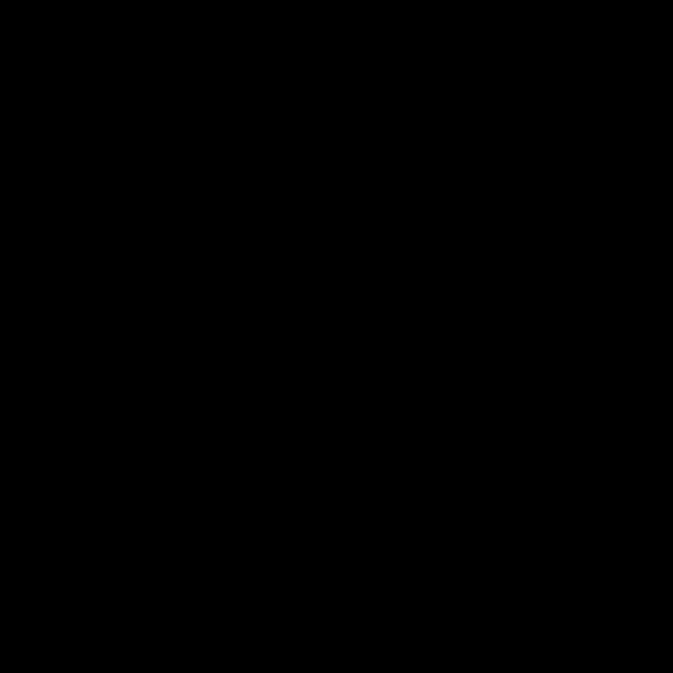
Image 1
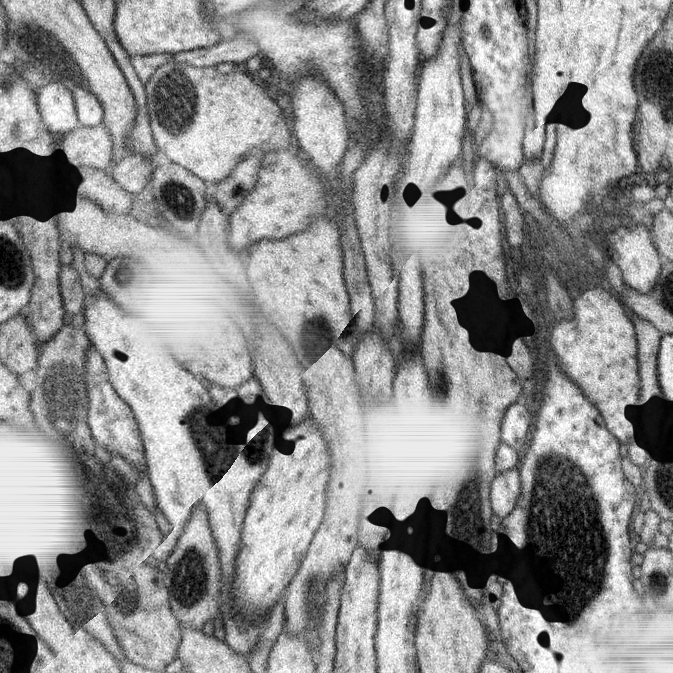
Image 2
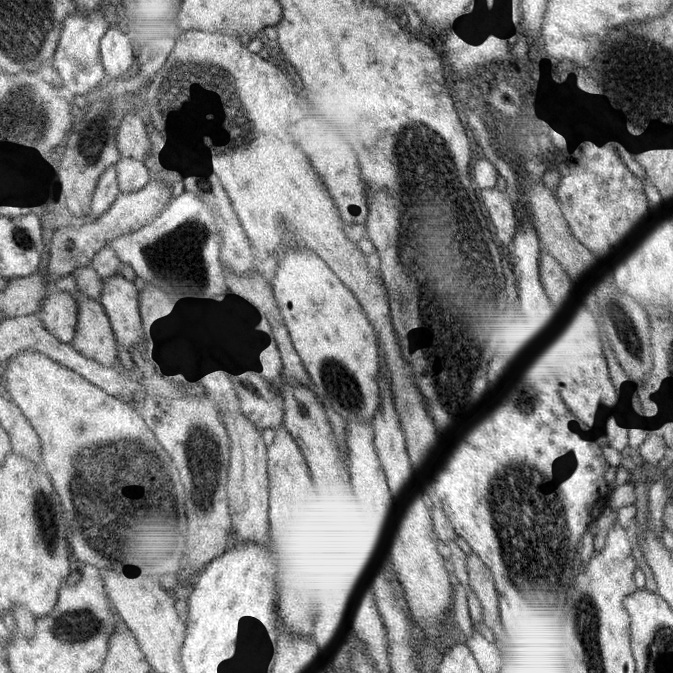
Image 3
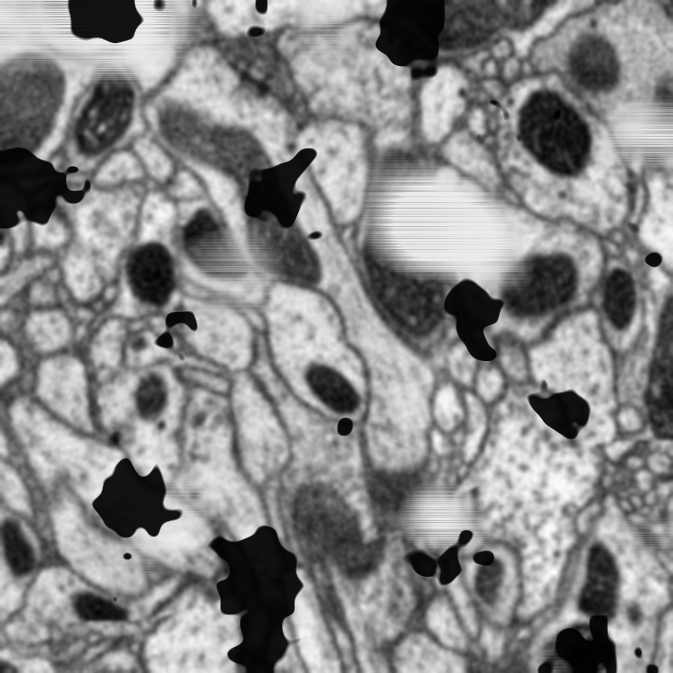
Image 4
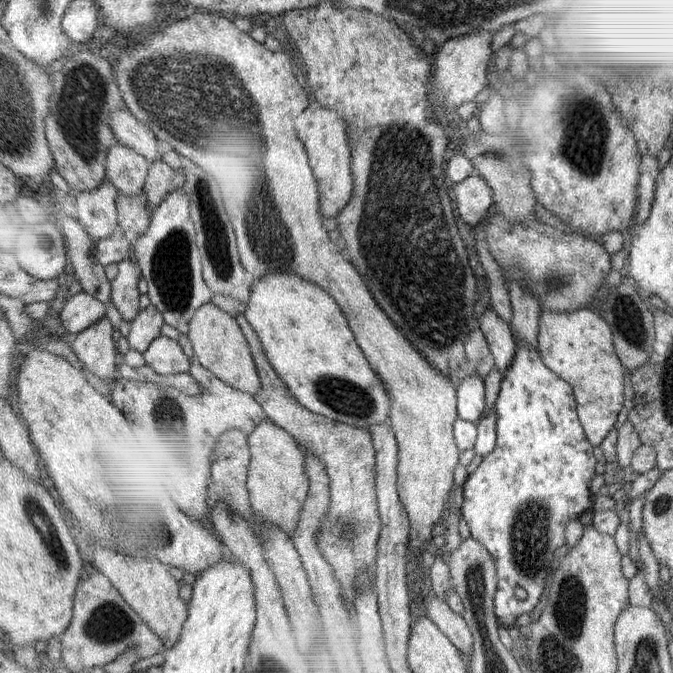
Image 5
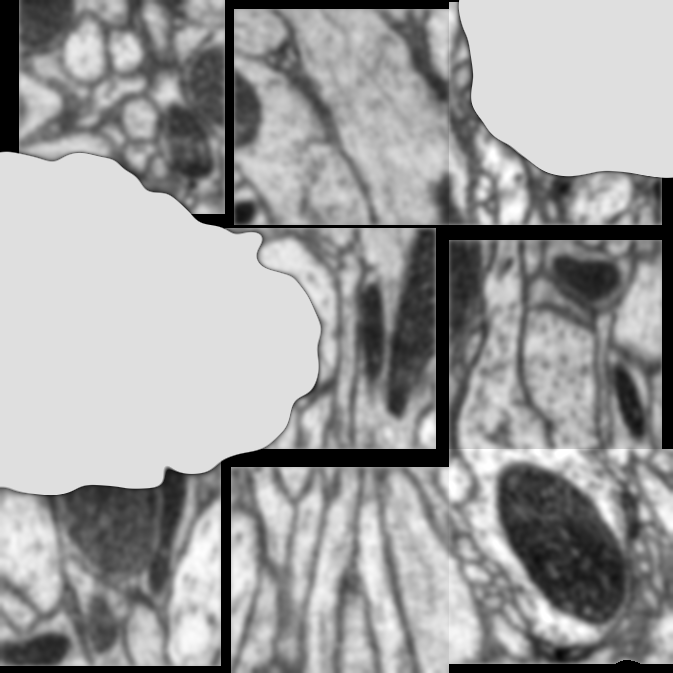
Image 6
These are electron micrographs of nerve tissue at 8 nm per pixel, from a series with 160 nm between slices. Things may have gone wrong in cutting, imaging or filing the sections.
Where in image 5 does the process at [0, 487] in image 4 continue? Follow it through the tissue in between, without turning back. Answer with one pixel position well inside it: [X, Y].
[14, 440]

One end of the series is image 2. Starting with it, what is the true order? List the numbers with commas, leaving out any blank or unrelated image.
2, 6, 3, 5, 4

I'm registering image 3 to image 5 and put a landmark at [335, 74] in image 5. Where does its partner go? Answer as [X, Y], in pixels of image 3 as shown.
[328, 77]

